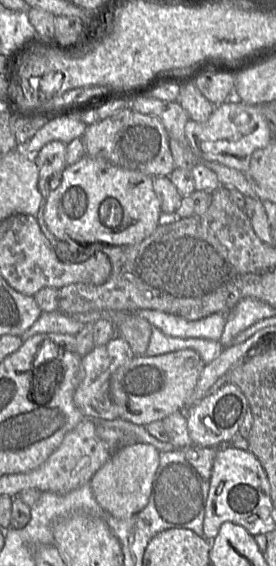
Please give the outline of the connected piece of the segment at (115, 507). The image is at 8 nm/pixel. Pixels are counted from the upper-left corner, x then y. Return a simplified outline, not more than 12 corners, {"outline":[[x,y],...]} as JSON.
{"outline":[[153,445],[118,449],[89,481],[117,519],[148,503],[158,465]]}

